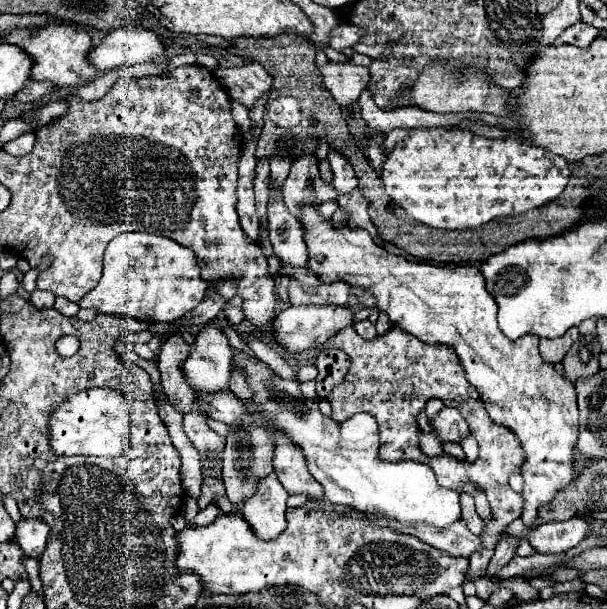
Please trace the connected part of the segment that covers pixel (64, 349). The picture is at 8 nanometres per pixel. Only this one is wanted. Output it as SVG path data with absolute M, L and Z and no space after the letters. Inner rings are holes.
M62 336L58 342L56 342L56 352L60 358L70 358L78 352L80 348L80 340L76 336Z

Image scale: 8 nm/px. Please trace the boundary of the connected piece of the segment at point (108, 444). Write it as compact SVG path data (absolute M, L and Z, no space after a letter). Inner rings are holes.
M90 388L70 396L50 418L50 444L58 456L120 456L128 446L128 404L120 392Z

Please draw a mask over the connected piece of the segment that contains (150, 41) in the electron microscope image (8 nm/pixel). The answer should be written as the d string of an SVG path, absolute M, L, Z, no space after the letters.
M120 28L110 32L98 46L92 48L90 62L102 72L134 66L134 64L168 64L170 56L166 54L164 44L152 30L142 28Z

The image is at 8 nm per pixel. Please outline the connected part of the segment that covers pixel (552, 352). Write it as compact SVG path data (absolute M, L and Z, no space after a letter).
M570 328L566 330L560 338L540 338L540 356L550 362L550 364L556 364L556 362L562 362L564 354L568 352L568 348L574 344L574 338L578 338L578 328Z

